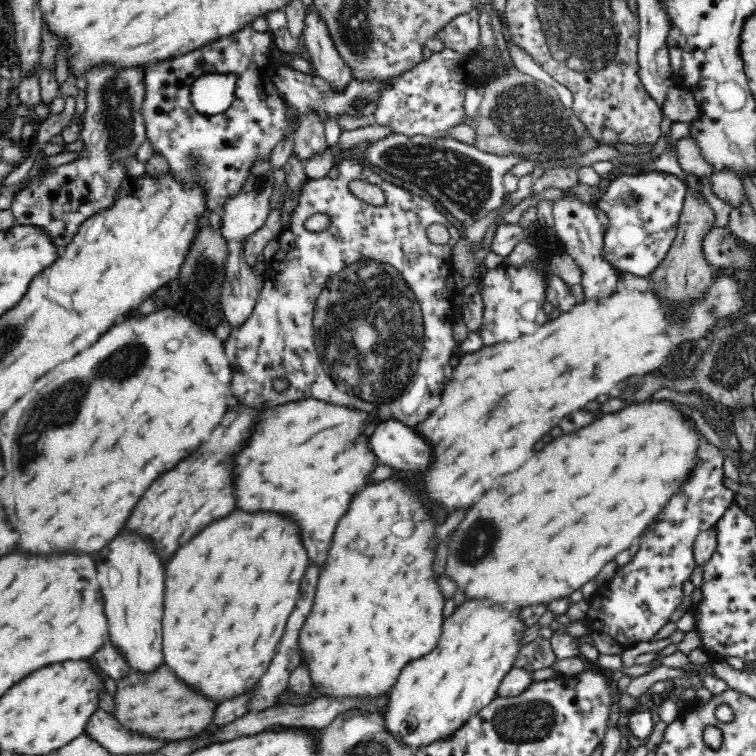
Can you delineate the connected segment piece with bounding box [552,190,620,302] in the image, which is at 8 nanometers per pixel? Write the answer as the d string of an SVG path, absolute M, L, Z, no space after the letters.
M569 190L566 191L568 192L566 196L553 202L552 213L560 244L564 245L564 251L576 260L576 265L582 271L581 284L585 298L583 302L598 300L602 296L610 296L620 288L620 283L618 271L602 255L605 238L603 220L594 208L590 208L576 197L571 197Z

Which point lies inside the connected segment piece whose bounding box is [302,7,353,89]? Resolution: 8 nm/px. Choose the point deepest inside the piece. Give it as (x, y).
(328, 64)

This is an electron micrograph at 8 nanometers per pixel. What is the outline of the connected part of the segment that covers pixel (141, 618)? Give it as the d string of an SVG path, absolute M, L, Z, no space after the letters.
M118 536L96 560L98 580L104 596L109 643L115 646L132 672L150 674L162 662L162 608L164 608L164 566L153 545L144 538Z

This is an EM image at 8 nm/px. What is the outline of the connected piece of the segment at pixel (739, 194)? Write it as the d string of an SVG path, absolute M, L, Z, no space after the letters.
M720 170L707 177L712 192L721 198L732 209L741 208L745 204L745 190L737 172L733 170Z

